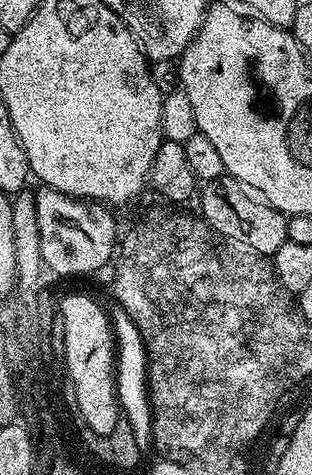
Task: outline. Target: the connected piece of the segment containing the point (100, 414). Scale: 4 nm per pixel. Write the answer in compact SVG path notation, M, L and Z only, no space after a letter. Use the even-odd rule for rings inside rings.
M69 293L59 301L59 320L63 327L63 347L65 355L63 364L68 379L74 385L75 401L78 404L77 412L82 416L83 423L97 436L109 436L116 430L123 418L121 402L117 400L117 379L115 376L115 342L113 329L109 325L109 316L105 314L102 302L88 297L85 293Z

